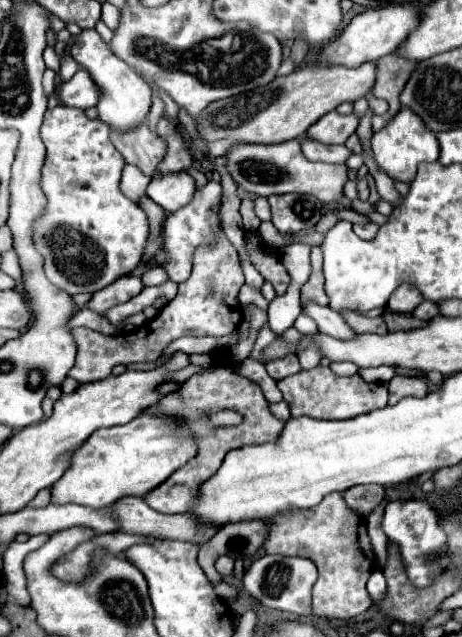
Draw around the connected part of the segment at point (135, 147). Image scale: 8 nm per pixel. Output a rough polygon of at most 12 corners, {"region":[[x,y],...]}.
{"region":[[147,124],[133,134],[111,132],[127,164],[147,176],[167,148]]}

